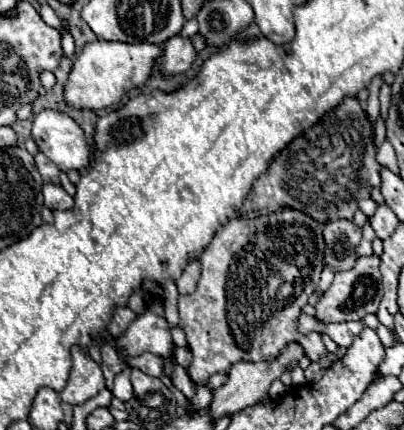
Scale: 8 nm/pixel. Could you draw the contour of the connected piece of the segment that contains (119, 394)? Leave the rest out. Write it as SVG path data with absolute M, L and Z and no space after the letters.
M127 367L127 371L123 371L121 375L115 377L115 387L113 387L113 393L119 401L129 401L133 397L133 387L131 387L131 381L129 381L129 371L131 367Z

